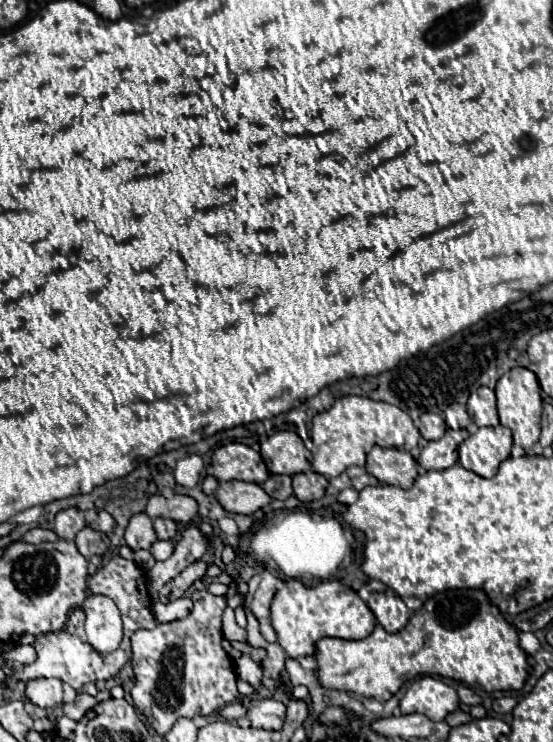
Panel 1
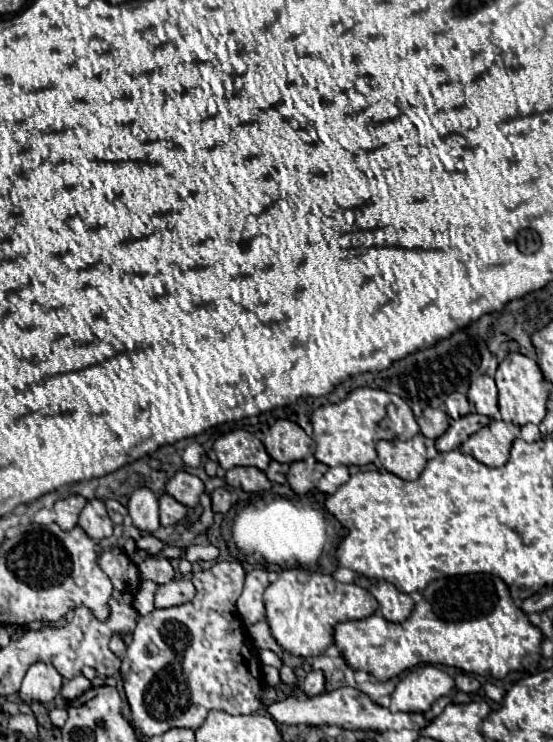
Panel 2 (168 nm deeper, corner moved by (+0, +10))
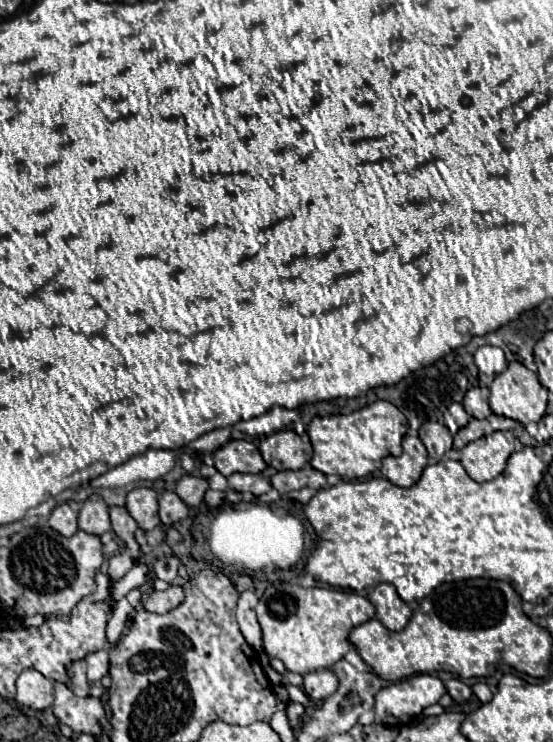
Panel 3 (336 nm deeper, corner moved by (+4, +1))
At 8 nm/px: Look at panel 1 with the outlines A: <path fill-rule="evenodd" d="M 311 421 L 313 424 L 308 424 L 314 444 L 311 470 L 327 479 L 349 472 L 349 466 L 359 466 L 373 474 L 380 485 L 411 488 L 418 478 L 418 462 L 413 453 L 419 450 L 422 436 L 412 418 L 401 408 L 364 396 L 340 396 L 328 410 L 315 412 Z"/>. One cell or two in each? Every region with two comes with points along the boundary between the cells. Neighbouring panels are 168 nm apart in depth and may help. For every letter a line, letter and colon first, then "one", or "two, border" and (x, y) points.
A: two, border (412, 453), (396, 447), (383, 448), (380, 445), (375, 445), (366, 454), (363, 468)

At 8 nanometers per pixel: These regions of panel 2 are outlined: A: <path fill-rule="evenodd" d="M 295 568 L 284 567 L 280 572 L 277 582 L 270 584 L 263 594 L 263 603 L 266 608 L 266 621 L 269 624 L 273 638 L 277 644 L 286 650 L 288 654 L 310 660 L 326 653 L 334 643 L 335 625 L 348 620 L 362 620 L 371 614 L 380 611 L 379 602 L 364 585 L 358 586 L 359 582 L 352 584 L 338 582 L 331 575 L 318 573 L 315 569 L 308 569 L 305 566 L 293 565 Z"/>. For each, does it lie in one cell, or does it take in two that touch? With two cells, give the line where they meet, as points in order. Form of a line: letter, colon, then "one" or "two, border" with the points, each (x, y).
A: one

